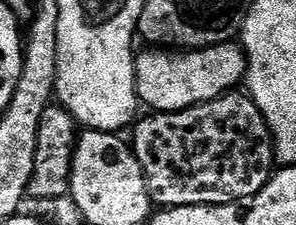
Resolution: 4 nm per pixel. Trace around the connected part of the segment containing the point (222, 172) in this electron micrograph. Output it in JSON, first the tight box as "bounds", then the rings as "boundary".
{"bounds":[131,92,275,209],"boundary":[[[248,92],[225,93],[213,101],[192,105],[190,109],[181,109],[177,113],[154,112],[149,116],[153,117],[142,116],[132,126],[131,148],[145,172],[154,206],[174,209],[188,205],[235,203],[257,194],[275,172],[273,136],[269,124]]]}

